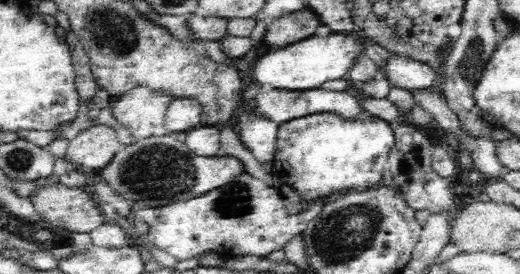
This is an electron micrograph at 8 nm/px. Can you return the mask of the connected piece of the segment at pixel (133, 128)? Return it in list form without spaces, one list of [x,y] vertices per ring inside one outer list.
[[[135,87],[110,104],[115,120],[133,137],[133,142],[154,136],[164,124],[164,115],[173,97],[156,94],[149,88]]]

